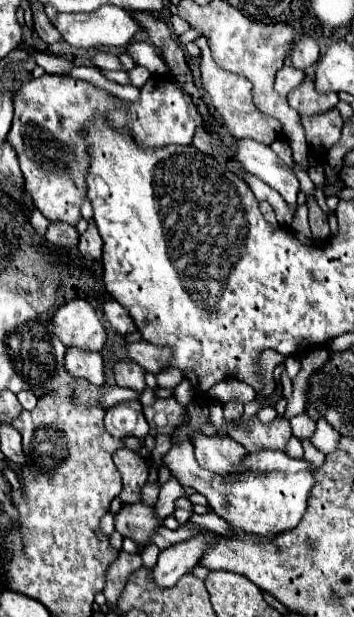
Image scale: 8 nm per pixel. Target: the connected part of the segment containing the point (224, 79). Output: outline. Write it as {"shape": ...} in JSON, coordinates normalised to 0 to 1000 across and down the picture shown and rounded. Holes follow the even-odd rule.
{"shape":[[[568,58],[551,66],[568,83],[565,118],[571,118],[571,141],[588,147],[599,170],[610,177],[610,183],[627,190],[633,203],[644,206],[644,212],[667,222],[712,222],[746,235],[763,235],[768,229],[780,229],[785,222],[797,222],[797,199],[785,199],[785,193],[763,190],[763,186],[740,186],[729,180],[729,173],[718,173],[712,164],[712,135],[689,125],[689,122],[661,122],[655,115],[627,115],[627,109],[616,109],[599,96],[599,86],[588,73],[582,60]],[[684,209],[684,212],[667,212]]]}

